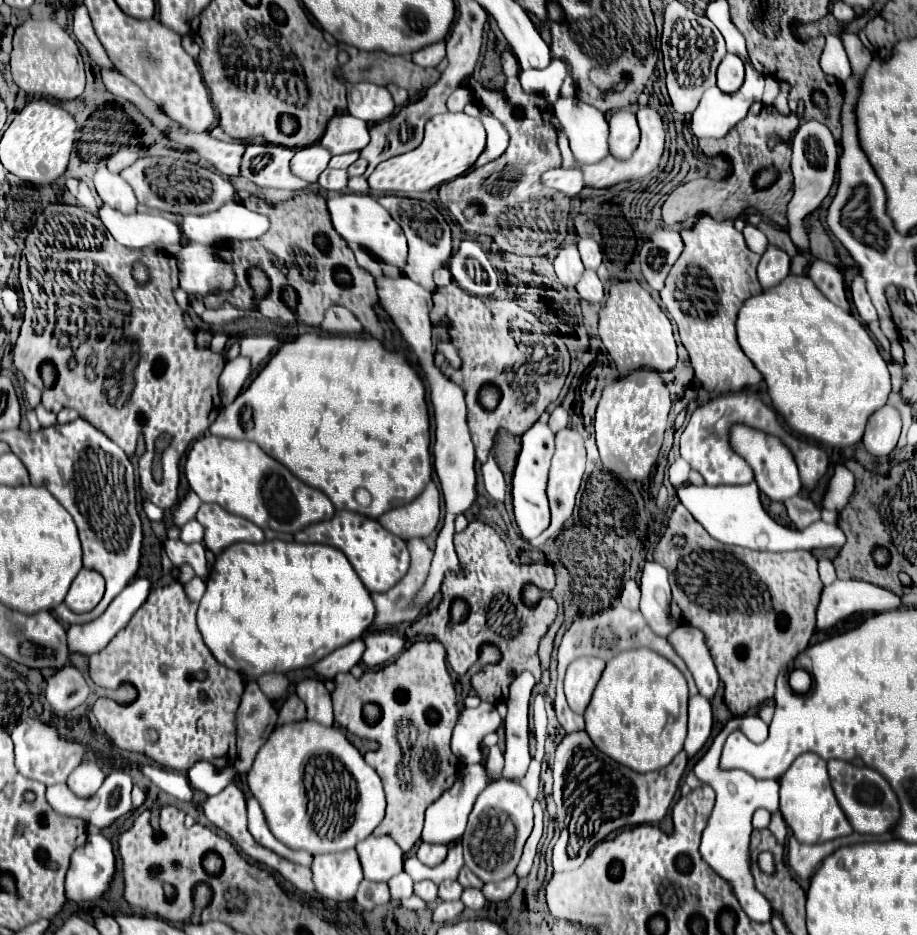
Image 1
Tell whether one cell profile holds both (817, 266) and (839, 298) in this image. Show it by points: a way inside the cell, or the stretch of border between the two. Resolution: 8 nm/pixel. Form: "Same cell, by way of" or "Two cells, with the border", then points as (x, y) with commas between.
Same cell, by way of (838, 286)

